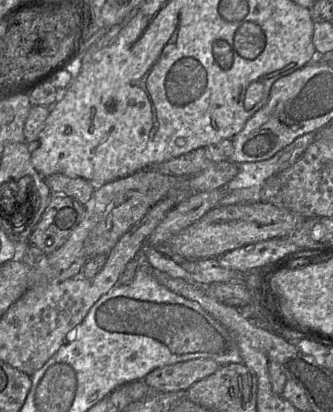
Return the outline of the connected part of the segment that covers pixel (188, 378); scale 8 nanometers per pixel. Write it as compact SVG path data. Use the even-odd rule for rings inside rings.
M191 359L156 368L143 380L153 391L186 391L196 381L211 375L219 367L212 359Z

